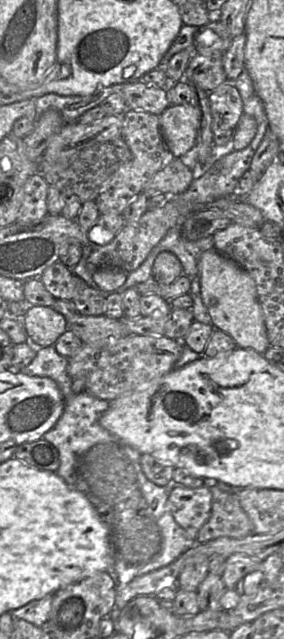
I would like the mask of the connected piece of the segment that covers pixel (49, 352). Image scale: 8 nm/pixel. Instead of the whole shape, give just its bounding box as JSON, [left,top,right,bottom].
[20,346,75,399]

